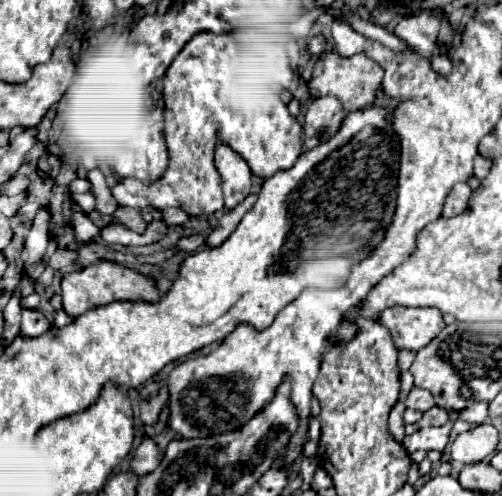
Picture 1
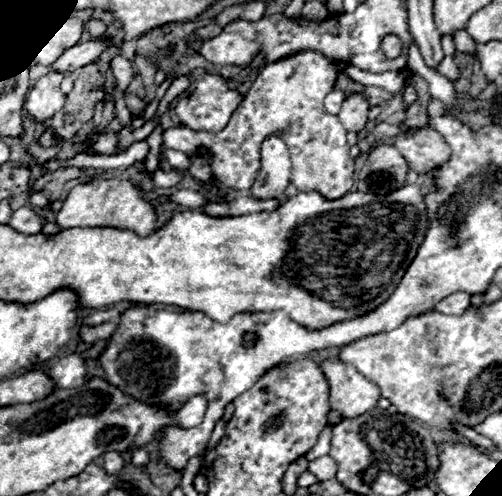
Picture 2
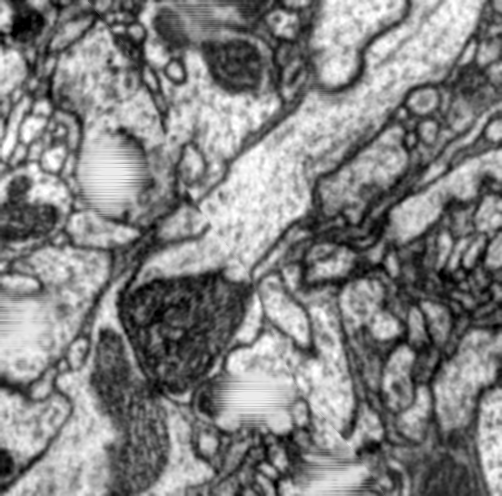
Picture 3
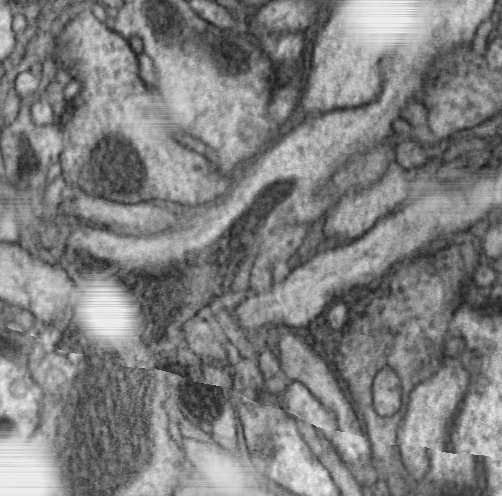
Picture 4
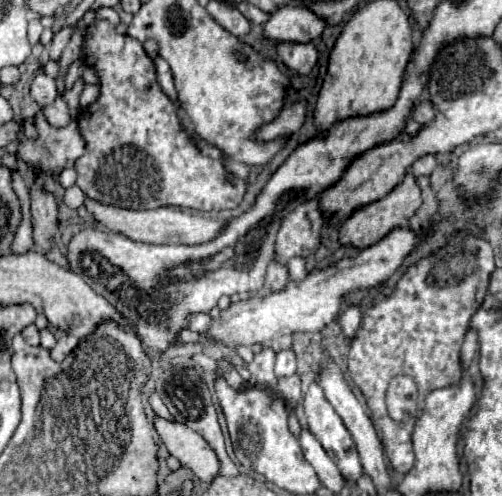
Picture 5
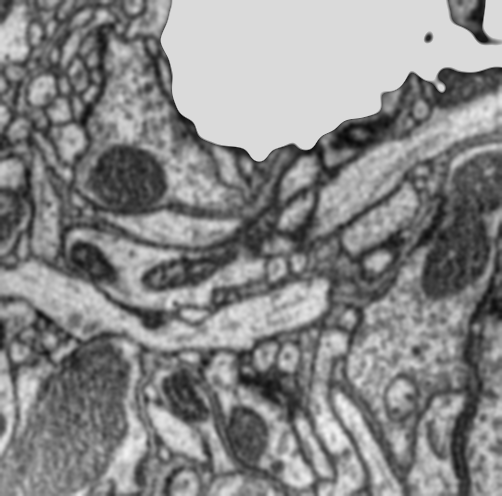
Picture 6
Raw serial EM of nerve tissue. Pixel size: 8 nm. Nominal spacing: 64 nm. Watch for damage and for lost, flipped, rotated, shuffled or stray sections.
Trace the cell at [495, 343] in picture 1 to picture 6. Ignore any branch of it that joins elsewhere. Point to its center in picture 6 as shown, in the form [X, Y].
[72, 141]

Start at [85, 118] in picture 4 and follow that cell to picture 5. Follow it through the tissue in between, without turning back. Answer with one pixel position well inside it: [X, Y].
[137, 156]

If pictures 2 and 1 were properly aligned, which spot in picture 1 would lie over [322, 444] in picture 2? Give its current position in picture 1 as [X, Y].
[406, 384]

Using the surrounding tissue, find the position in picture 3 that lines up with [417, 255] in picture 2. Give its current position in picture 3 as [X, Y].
[136, 367]

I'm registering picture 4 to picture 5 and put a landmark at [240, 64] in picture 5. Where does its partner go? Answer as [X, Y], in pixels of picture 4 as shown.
[225, 59]

